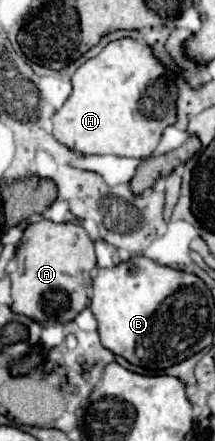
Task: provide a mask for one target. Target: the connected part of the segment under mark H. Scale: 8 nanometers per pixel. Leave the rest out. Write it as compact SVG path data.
M124 37L108 43L100 55L78 67L72 87L72 95L54 115L54 137L82 155L146 159L156 149L162 131L176 121L174 77L142 41Z

